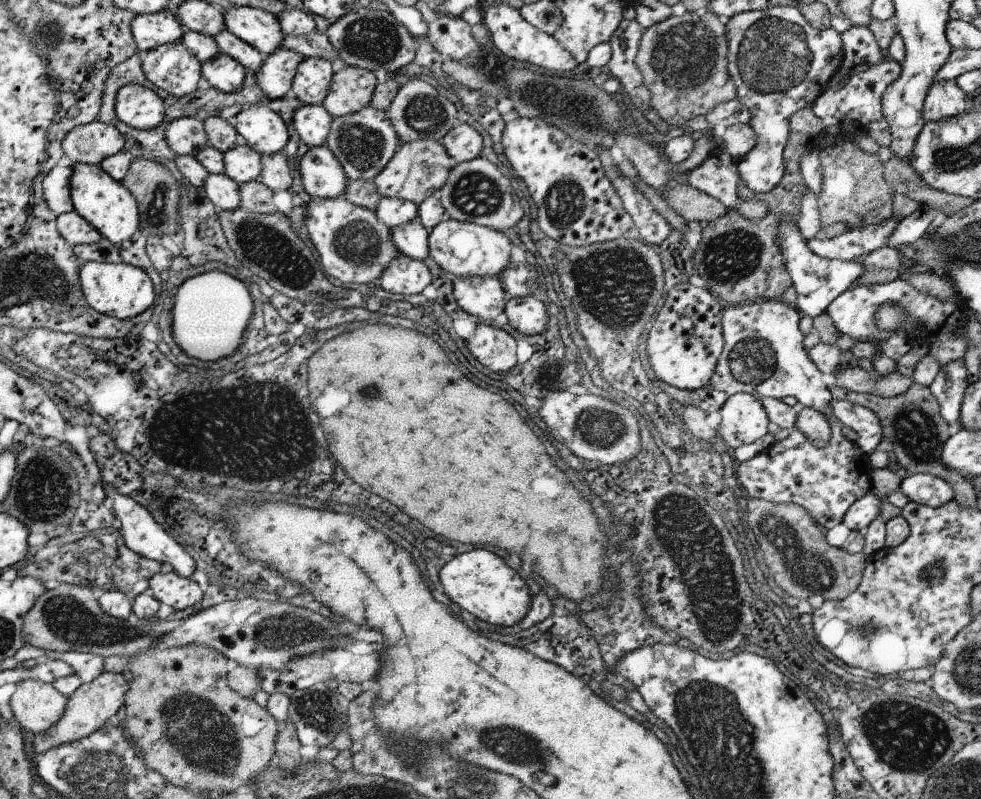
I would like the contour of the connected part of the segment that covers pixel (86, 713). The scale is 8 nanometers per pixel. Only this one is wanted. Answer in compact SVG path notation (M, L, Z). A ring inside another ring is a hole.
M102 672L98 678L92 682L84 682L69 698L69 707L63 719L56 724L55 728L48 732L48 736L35 736L34 751L36 754L43 754L51 751L52 748L65 744L86 739L88 736L99 731L100 728L108 724L112 716L122 711L126 703L127 692L130 684L124 679L122 674L112 674L112 672Z

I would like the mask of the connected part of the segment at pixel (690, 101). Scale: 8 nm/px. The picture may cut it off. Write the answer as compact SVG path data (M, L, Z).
M684 12L682 16L670 16L659 24L645 30L640 40L635 64L642 72L644 86L650 92L650 104L658 116L668 123L670 128L686 127L695 116L706 114L720 102L728 102L736 96L736 88L728 75L728 40L726 40L726 21L720 21L718 14L710 12L698 16L693 12Z

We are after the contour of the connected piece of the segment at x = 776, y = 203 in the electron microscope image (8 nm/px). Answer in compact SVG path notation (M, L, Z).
M807 107L790 116L788 143L783 160L785 172L780 183L770 192L752 192L746 188L742 178L738 180L738 197L744 200L764 201L768 204L768 212L764 218L746 219L732 208L724 216L708 223L704 228L698 250L694 251L694 268L706 284L720 300L730 300L734 294L748 296L751 302L782 299L782 295L793 286L788 270L784 266L784 258L780 254L776 230L784 218L798 219L801 214L802 198L806 194L806 186L800 175L800 158L813 150L814 140L824 132L825 126L814 114L813 108Z

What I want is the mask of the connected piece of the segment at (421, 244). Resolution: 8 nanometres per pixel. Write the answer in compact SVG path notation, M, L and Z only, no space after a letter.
M418 216L408 224L390 229L392 242L398 248L401 255L414 258L414 260L426 260L430 254L428 243L429 233L422 226Z

